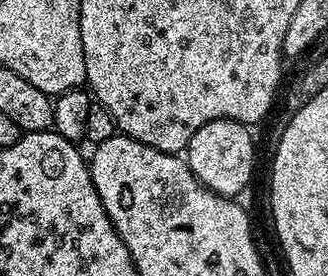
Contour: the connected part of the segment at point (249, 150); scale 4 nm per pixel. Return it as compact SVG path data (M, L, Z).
M211 120L211 124L203 124L195 136L191 136L187 147L187 161L191 172L216 194L225 198L236 199L249 186L253 178L253 161L257 158L257 150L253 147L253 134L248 125L235 120Z

